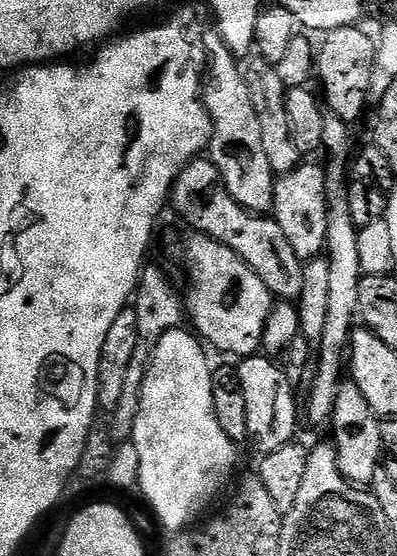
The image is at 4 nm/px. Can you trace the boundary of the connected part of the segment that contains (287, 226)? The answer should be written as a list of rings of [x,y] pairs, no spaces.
[[[301,162],[289,173],[276,177],[273,186],[271,219],[283,230],[287,246],[303,262],[318,259],[327,248],[327,226],[329,225],[329,203],[325,193],[326,169],[317,164]]]

